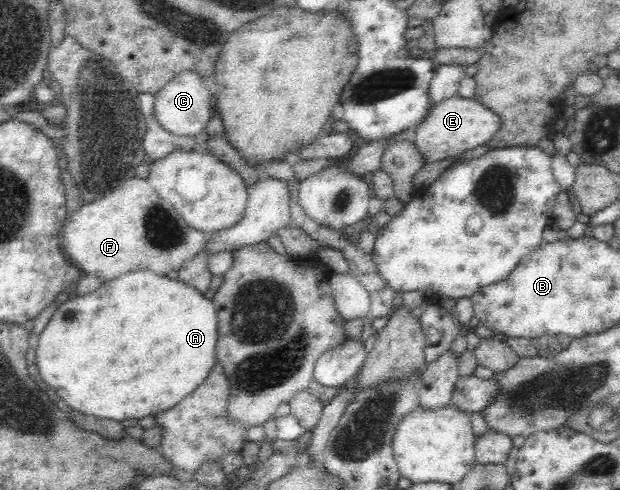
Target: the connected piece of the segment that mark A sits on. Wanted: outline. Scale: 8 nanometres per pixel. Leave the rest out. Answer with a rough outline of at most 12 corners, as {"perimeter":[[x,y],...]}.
{"perimeter":[[131,271],[57,304],[39,377],[118,422],[216,365],[217,308]]}

